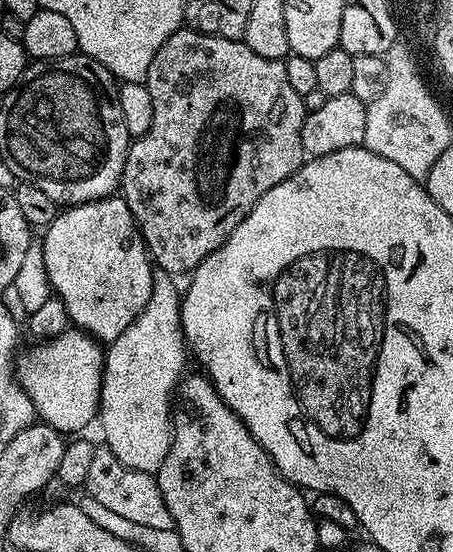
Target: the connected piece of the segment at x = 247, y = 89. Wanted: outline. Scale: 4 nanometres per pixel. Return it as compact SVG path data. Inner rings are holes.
M183 26L178 32L172 32L171 37L155 50L153 62L147 64L146 86L153 98L153 122L143 136L134 137L127 145L127 157L123 167L121 181L121 195L123 201L135 219L135 225L143 236L143 243L147 245L148 253L158 271L168 274L184 272L190 274L195 271L201 261L213 250L217 250L241 226L241 222L257 206L257 202L273 186L290 180L305 163L305 153L301 146L301 126L303 125L303 98L299 88L294 88L285 74L283 60L261 58L261 54L253 54L249 46L242 39L232 38L227 34L208 34L200 32L191 26Z

